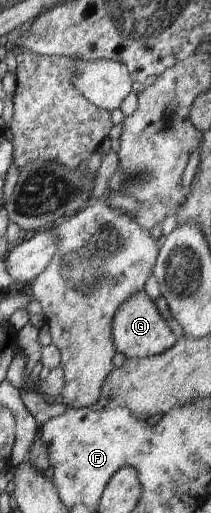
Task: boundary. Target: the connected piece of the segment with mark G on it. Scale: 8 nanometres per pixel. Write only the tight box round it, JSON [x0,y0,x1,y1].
[112,291,178,358]

